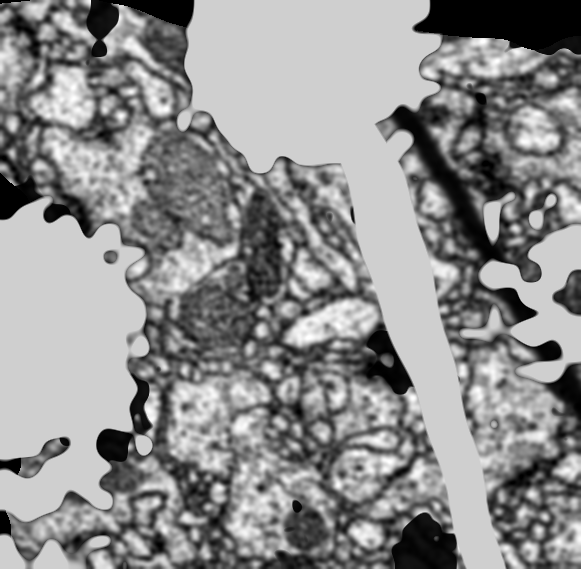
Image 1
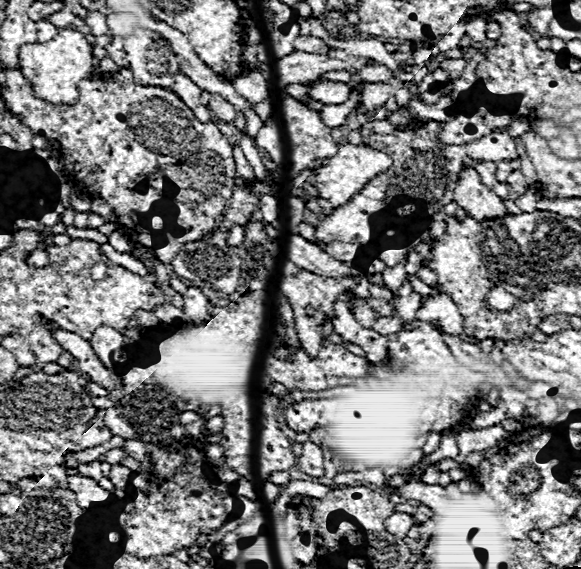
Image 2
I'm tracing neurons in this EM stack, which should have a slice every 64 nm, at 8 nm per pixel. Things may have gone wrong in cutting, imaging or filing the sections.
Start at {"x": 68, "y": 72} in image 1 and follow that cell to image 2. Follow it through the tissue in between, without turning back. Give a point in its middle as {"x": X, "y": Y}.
{"x": 56, "y": 67}

